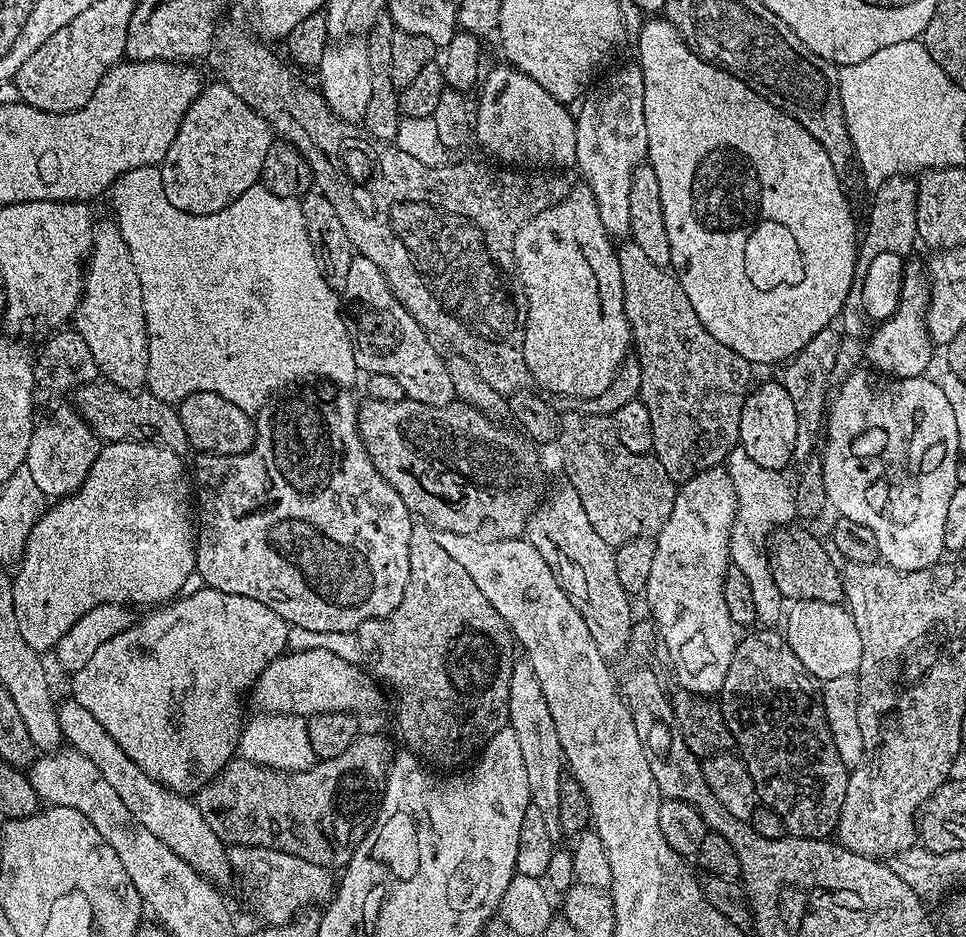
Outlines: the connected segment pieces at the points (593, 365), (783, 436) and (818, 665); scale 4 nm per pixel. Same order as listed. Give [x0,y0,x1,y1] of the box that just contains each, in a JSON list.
[[512,182,633,398],[739,383,798,472],[786,600,862,682]]

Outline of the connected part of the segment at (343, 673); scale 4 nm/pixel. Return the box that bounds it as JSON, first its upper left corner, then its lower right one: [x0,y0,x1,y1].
[250,647,381,717]

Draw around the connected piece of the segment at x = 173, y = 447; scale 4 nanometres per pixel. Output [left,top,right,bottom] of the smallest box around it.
[75,382,190,454]

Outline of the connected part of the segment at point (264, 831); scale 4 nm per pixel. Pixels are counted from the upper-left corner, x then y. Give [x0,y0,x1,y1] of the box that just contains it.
[194,734,390,870]

